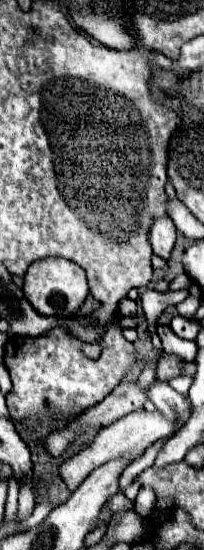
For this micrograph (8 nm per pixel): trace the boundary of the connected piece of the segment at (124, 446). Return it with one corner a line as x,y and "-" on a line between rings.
136,410
136,412
126,414
124,418
116,420
114,424
102,428
88,446
84,446
78,454
74,454
66,462
62,462
60,464
60,476
62,476
64,484
68,486
68,490
74,492
94,468
102,466
104,462
116,460
116,458
124,458
126,462
130,462
132,458
142,454
150,444
154,444
160,438
168,438
174,432
176,432
176,426
172,426
172,422
164,422
164,418
160,418
160,414
156,414
156,410
154,412

